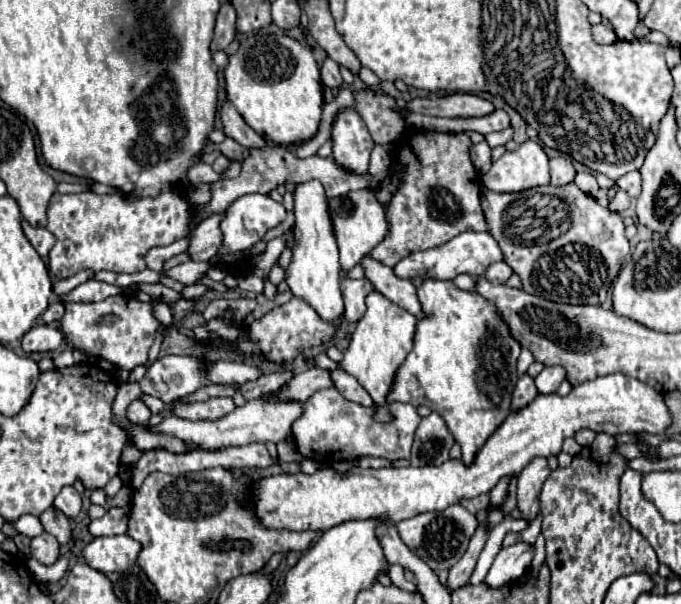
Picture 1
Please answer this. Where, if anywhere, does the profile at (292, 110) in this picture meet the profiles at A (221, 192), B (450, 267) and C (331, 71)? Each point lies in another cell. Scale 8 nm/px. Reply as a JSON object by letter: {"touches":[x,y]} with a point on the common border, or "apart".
{"A":{"touches":[282,146]},"B":"apart","C":{"touches":[321,79]}}

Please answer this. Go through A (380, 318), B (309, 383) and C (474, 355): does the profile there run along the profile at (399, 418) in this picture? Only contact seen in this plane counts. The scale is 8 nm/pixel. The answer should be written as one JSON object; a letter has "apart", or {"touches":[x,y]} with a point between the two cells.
{"A":{"touches":[387,414]},"B":{"touches":[318,390]},"C":{"touches":[402,401]}}

